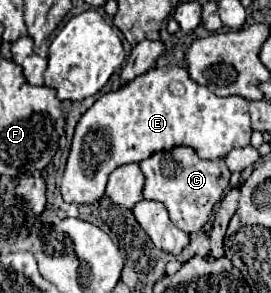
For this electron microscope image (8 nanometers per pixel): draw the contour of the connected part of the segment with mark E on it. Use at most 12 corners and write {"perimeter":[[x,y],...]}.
{"perimeter":[[153,68],[79,120],[63,200],[93,204],[117,166],[179,144],[249,144],[247,104]]}

